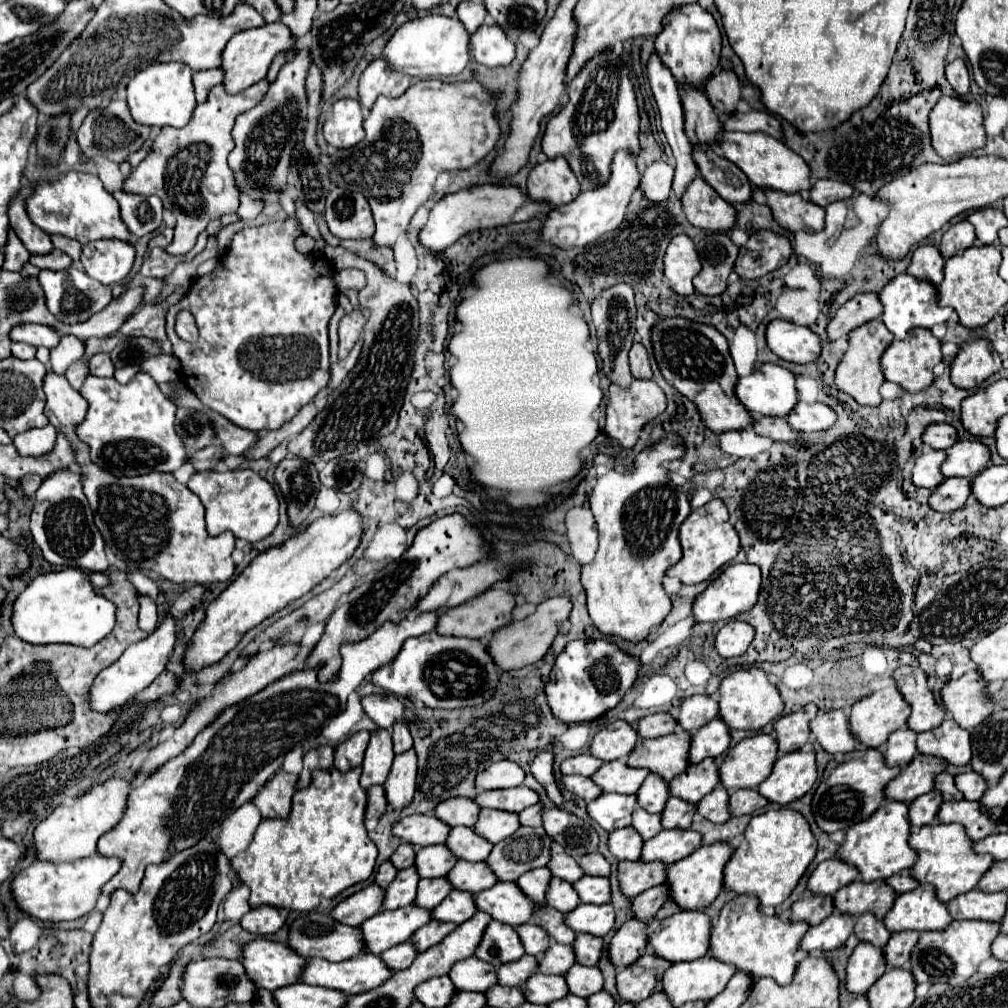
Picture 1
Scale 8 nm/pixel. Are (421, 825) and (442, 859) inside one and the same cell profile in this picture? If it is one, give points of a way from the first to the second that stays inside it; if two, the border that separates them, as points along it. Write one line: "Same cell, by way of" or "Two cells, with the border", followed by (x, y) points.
Two cells, with the border (417, 848), (446, 843)

